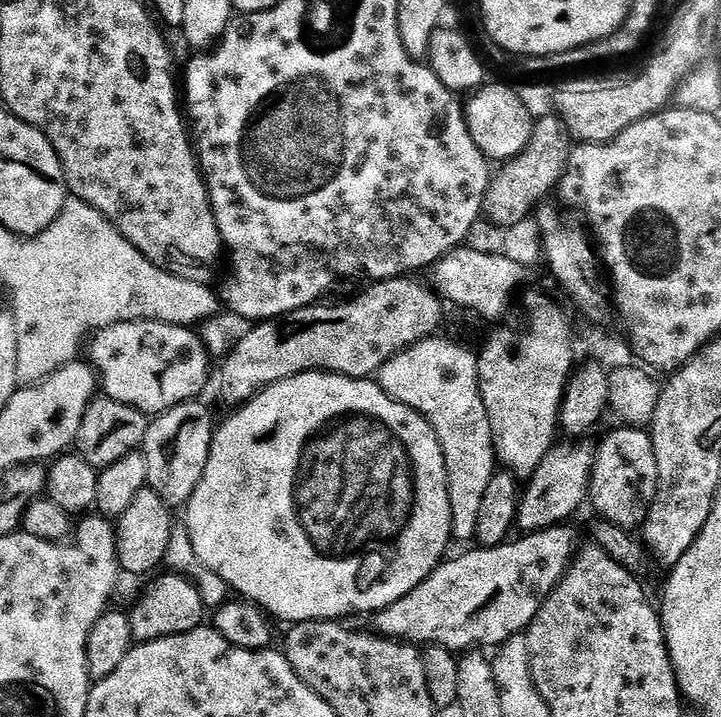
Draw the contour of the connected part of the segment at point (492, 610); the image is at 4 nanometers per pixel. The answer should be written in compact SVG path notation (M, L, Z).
M568 526L544 528L541 532L530 532L519 538L521 540L513 539L496 548L473 547L473 552L464 552L457 560L445 559L431 576L424 579L417 588L410 590L410 594L375 613L375 631L390 640L417 646L447 648L449 652L457 654L479 648L495 649L506 643L511 636L521 635L532 625L532 620L544 605L544 599L556 589L557 582L563 578L564 571L577 551L578 543L576 544L576 536Z

